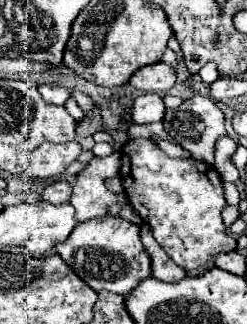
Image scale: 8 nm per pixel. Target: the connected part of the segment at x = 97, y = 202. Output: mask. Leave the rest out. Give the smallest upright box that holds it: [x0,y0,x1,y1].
[70,152,128,222]

